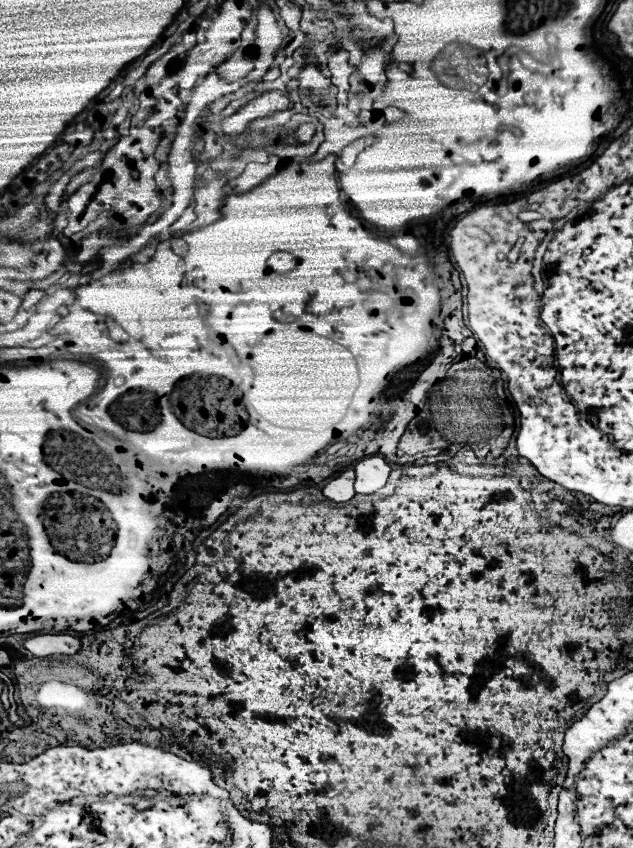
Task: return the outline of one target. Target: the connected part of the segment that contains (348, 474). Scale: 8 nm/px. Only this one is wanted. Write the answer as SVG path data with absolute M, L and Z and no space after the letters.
M346 469L336 479L328 481L326 487L322 489L322 493L324 493L324 497L328 497L334 503L350 501L356 495L356 491L354 491L354 469Z

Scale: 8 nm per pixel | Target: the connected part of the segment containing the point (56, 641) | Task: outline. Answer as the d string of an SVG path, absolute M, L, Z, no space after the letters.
M36 633L26 639L26 649L34 657L54 657L54 655L74 655L82 651L80 639L68 633Z

